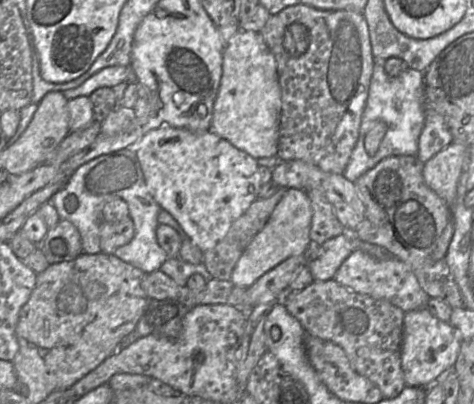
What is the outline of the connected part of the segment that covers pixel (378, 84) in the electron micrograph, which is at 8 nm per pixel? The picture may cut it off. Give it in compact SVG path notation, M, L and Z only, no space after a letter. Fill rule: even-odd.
M376 60L369 86L369 93L365 109L361 118L359 137L352 151L349 162L343 175L351 182L355 182L362 174L372 169L382 159L396 155L417 155L418 141L425 122L425 92L424 92L424 71L408 68L398 76L390 76L384 69L383 60ZM382 119L387 125L386 133L374 155L369 155L365 149L365 136L371 127L371 123Z

